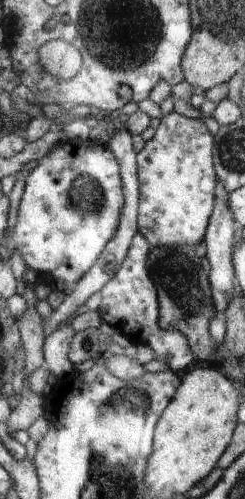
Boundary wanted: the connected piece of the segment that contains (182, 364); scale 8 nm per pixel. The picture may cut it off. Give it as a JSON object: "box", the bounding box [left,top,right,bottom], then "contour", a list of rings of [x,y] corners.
{"box":[97,231,195,373],"contour":[[[137,231],[119,270],[100,290],[102,298],[97,318],[99,322],[107,322],[115,332],[125,334],[127,338],[137,342],[137,345],[140,342],[149,344],[155,351],[156,358],[166,362],[173,373],[185,371],[185,368],[189,368],[191,362],[195,361],[194,354],[190,346],[187,346],[187,342],[183,342],[183,334],[169,332],[169,329],[159,326],[158,294],[146,267],[151,249],[147,239]]]}

